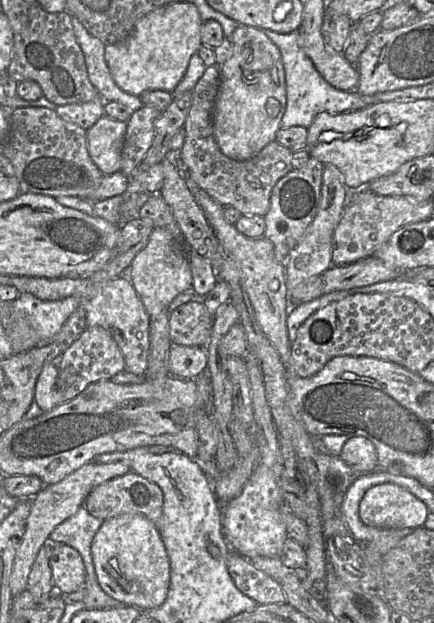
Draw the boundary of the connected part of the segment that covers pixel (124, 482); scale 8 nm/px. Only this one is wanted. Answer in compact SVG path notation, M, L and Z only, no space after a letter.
M133 471L95 487L87 496L83 506L92 516L103 521L121 514L139 513L150 520L158 530L162 526L162 490L156 484Z

